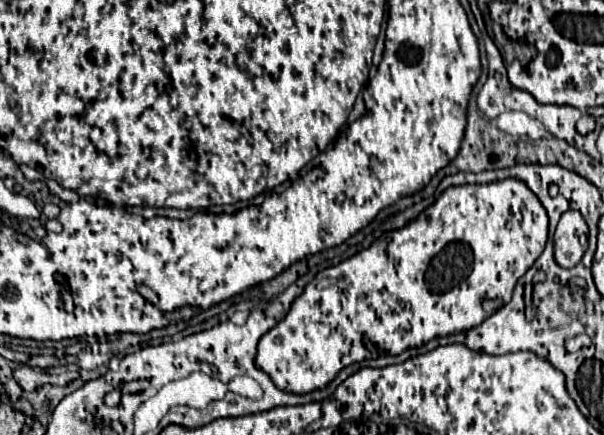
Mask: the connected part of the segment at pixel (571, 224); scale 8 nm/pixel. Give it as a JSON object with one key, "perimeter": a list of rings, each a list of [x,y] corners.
{"perimeter":[[[566,211],[554,233],[554,259],[560,267],[574,267],[580,263],[586,247],[580,243],[580,235],[588,233],[588,225],[578,211]]]}

